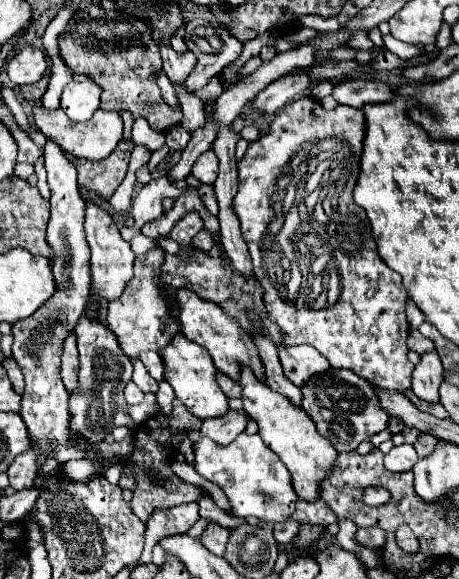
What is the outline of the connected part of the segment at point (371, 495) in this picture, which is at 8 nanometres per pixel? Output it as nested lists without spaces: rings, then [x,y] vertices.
[[[368,487],[366,491],[364,491],[364,501],[368,503],[368,505],[382,505],[382,503],[386,503],[390,499],[390,493],[386,491],[386,489],[382,489],[382,487]]]

